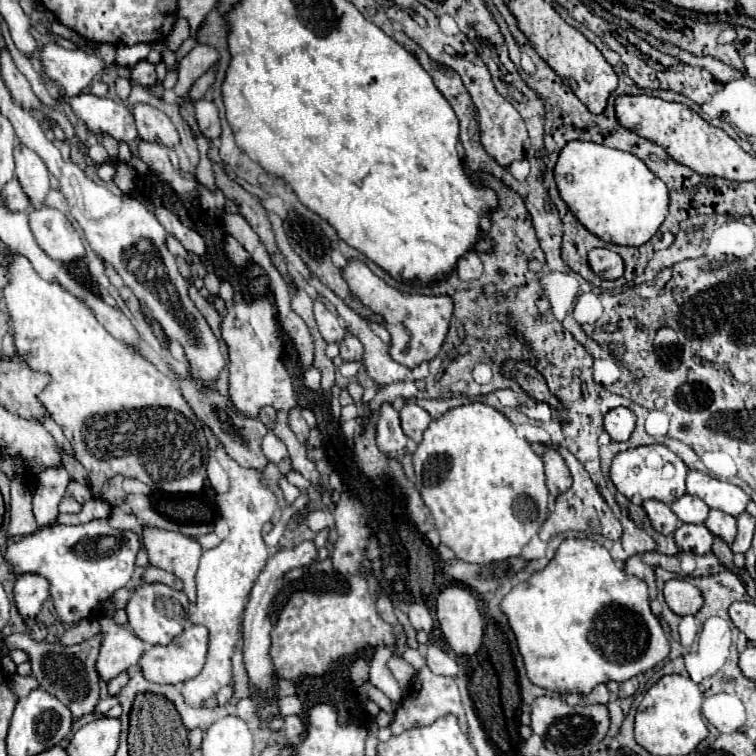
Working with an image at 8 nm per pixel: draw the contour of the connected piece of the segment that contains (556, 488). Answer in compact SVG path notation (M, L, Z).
M533 443L533 451L543 459L545 463L545 475L547 475L547 487L553 495L561 495L571 487L571 471L567 471L567 465L563 457L559 455L557 449L543 445L543 443Z

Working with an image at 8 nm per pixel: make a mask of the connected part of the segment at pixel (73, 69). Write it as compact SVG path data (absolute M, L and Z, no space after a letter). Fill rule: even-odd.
M49 43L41 51L45 73L59 83L65 95L77 95L95 75L105 71L103 59L97 53L87 53L83 49L63 49L57 43Z

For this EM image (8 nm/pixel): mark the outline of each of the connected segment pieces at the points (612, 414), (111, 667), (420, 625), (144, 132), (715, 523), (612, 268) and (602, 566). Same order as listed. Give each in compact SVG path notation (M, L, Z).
M627 407L611 409L605 415L605 431L611 435L613 441L627 441L635 429L635 413Z
M125 588L117 590L105 603L105 609L99 623L105 639L101 643L101 653L97 659L99 677L109 681L121 671L129 671L139 665L139 659L147 651L147 643L143 643L129 627L117 625L113 621L116 610L125 609L129 600L129 592Z
M413 603L411 609L409 609L409 621L411 625L417 629L417 631L425 631L425 633L431 633L433 627L435 627L435 619L433 615L429 613L429 609L425 607L425 603Z
M137 103L131 109L131 115L135 119L137 133L143 141L157 141L167 147L173 147L179 143L175 125L171 123L171 119L167 119L167 115L163 115L163 111L155 109L151 105Z
M713 509L713 511L709 513L705 525L707 525L707 529L709 529L713 535L725 539L727 543L733 543L735 535L737 535L737 519L731 517L731 515L727 515L727 513L721 513L721 511L717 511L717 509Z
M591 249L587 261L601 279L619 279L625 271L623 259L609 249Z
M593 539L563 541L543 571L513 587L513 591L503 599L501 609L509 617L509 625L517 637L527 677L547 691L557 691L561 695L587 695L599 683L627 681L637 673L657 667L669 657L669 641L659 619L649 609L647 585L621 571L609 551Z

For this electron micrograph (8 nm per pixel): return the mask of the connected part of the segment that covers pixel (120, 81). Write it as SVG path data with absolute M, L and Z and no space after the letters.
M117 77L117 81L115 81L115 93L117 93L123 101L129 97L131 87L133 87L133 83L131 83L129 77Z

